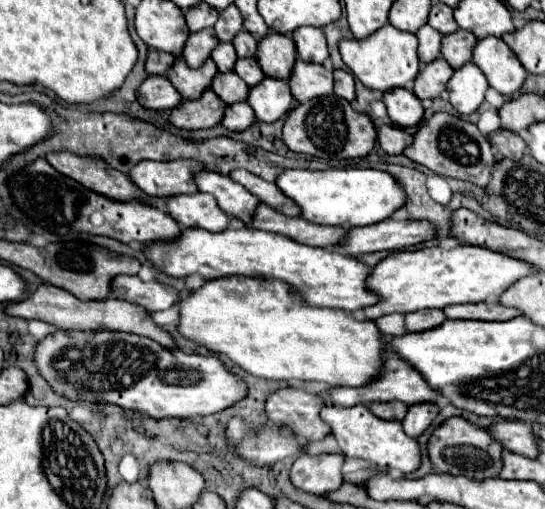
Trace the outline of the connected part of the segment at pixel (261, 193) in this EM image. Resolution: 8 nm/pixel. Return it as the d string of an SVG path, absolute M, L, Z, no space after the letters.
M244 169L232 171L230 177L234 181L238 181L240 185L244 185L250 193L254 193L262 203L274 207L276 211L280 211L288 217L300 215L300 207L296 207L296 203L292 203L292 199L288 199L274 183L268 183L268 181L260 179L258 175L252 175L250 171L244 171Z

